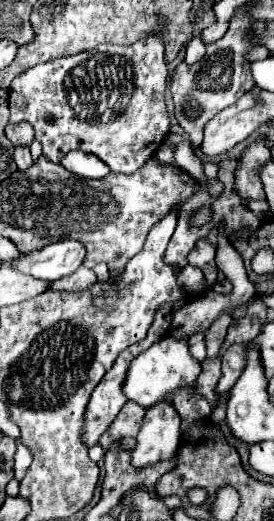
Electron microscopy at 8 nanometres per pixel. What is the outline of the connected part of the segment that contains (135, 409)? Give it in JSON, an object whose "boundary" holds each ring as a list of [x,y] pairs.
{"boundary":[[[127,401],[121,409],[121,413],[117,415],[117,419],[113,421],[113,425],[107,429],[105,435],[101,435],[99,445],[103,445],[103,449],[107,449],[115,439],[121,437],[135,437],[139,433],[139,427],[143,423],[145,417],[145,407],[141,407],[135,401]]]}

